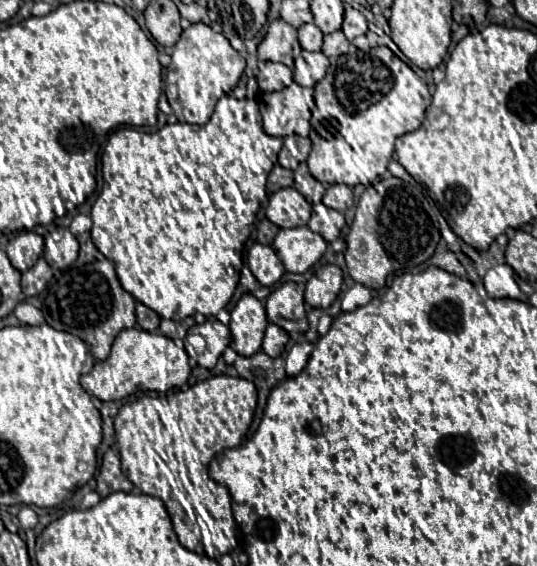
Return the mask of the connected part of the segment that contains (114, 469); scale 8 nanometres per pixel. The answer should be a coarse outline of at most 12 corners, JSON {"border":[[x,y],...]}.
{"border":[[119,451],[103,455],[97,477],[101,497],[131,491],[133,483],[123,475]]}

